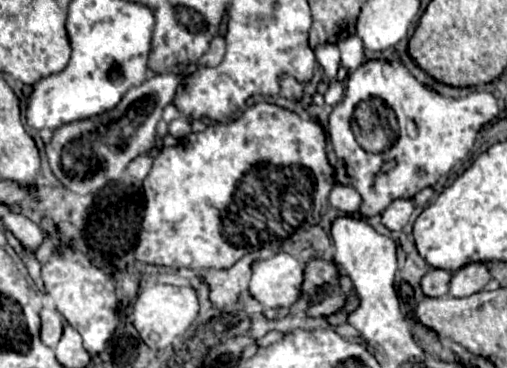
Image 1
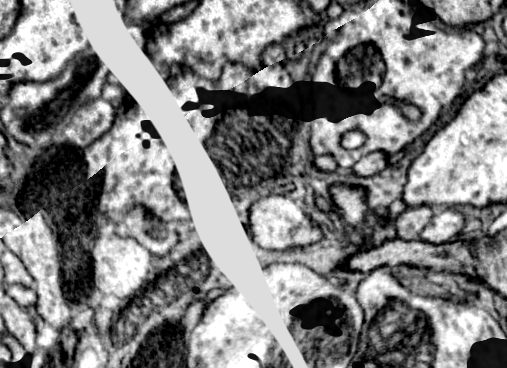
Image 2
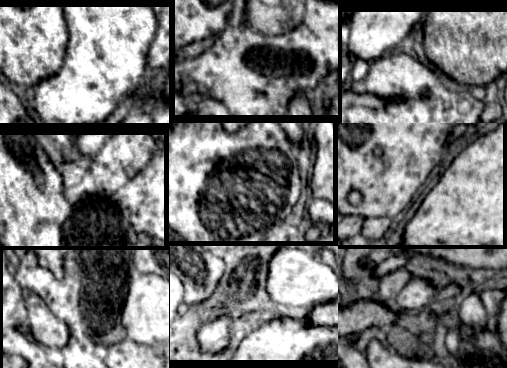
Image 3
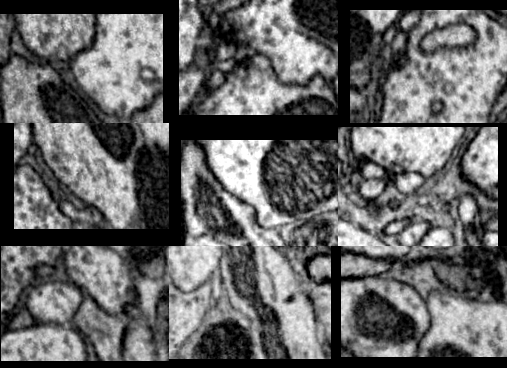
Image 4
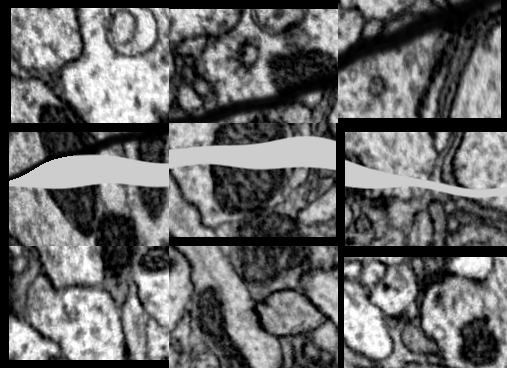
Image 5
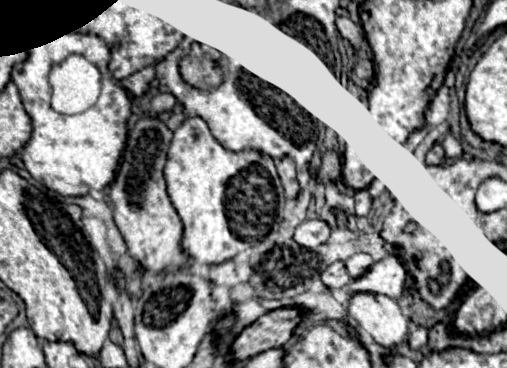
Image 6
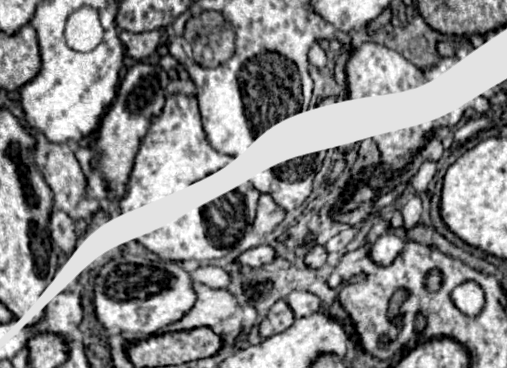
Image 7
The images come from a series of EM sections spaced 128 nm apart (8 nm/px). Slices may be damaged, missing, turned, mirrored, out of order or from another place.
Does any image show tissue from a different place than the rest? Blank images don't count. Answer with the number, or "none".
none

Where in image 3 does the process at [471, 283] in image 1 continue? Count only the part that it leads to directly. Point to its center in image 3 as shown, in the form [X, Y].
[419, 293]

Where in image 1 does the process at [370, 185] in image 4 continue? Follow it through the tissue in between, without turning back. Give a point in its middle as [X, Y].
[396, 216]

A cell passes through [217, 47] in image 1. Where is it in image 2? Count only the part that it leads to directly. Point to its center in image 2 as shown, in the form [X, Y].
[181, 11]

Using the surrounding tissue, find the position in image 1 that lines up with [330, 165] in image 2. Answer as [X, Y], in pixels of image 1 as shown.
[352, 224]

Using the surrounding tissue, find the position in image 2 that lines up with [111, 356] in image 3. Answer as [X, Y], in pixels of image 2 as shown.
[89, 312]

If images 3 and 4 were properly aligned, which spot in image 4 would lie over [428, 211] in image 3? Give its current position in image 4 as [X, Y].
[464, 159]

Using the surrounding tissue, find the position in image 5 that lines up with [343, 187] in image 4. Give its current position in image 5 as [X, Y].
[307, 197]

